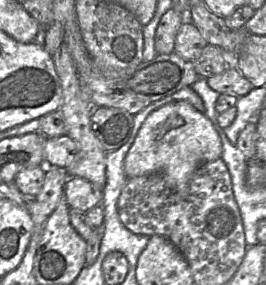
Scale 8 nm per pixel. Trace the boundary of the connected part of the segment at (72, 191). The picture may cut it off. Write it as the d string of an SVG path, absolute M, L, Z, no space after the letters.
M68 177L64 184L63 195L69 210L77 210L83 214L102 203L102 192L81 177Z

